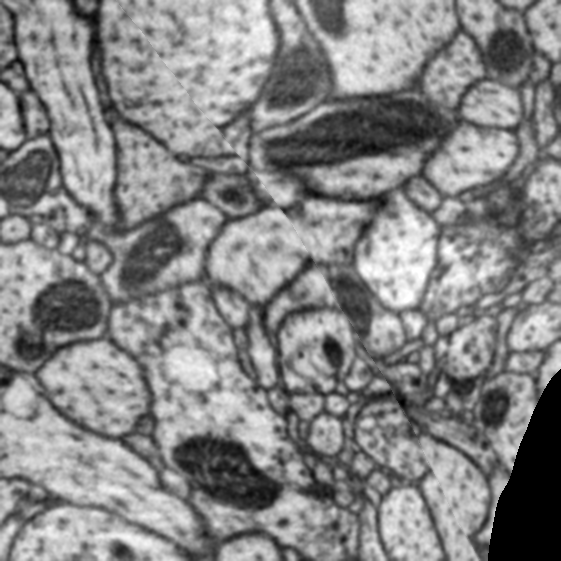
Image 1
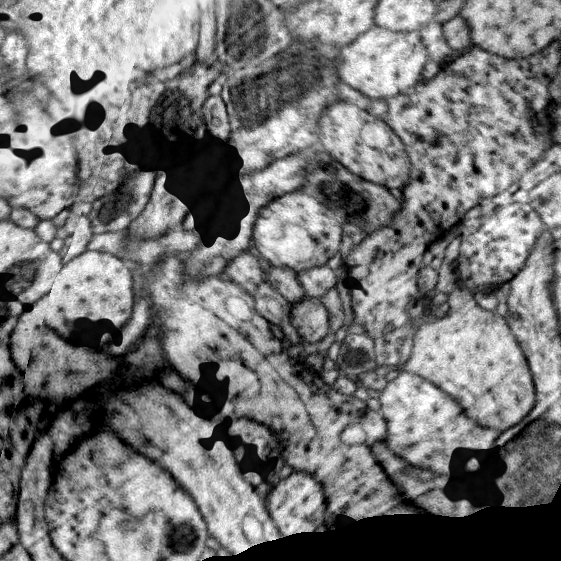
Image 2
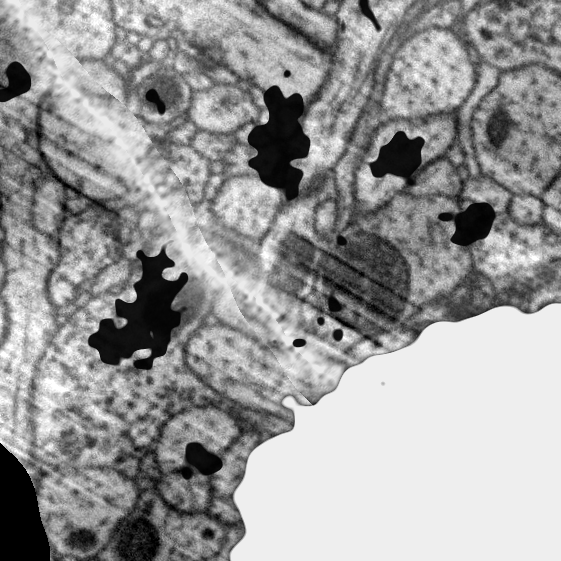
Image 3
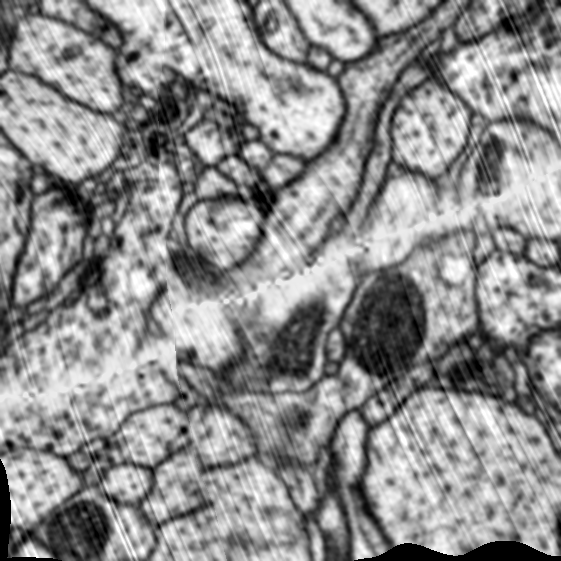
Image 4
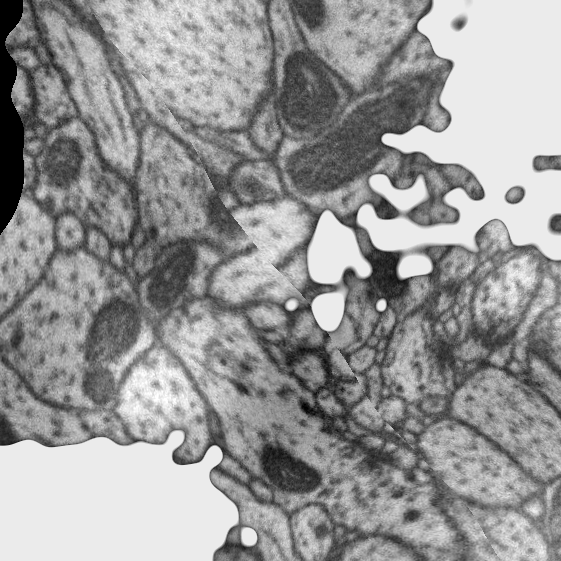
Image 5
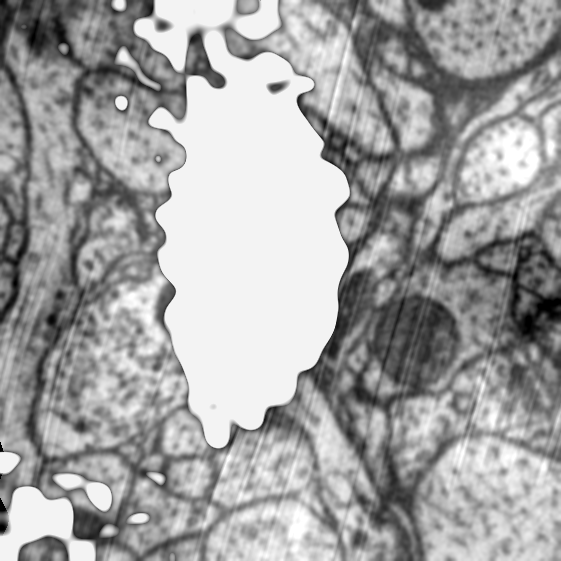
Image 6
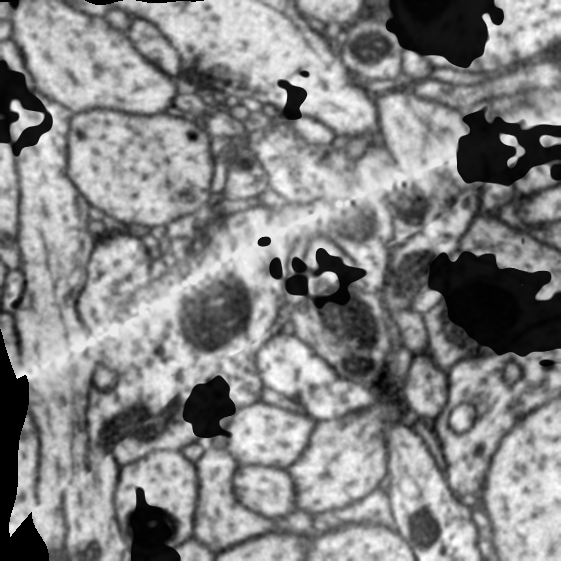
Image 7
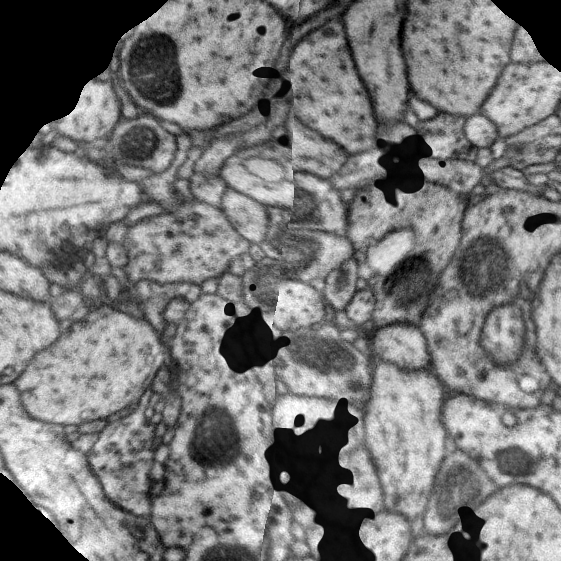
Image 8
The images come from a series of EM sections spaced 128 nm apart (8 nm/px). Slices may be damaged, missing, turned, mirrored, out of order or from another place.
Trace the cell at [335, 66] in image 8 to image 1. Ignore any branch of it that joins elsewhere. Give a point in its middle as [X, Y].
[89, 381]

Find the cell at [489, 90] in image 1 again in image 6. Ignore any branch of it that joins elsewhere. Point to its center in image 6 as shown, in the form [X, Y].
[194, 477]

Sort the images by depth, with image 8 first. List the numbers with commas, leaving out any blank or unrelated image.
8, 7, 6, 3, 4, 2, 5, 1

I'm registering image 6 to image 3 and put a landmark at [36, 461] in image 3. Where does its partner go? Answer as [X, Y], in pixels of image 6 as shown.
[29, 446]

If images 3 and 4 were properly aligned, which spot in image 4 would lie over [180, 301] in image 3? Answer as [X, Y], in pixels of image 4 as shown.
[135, 312]

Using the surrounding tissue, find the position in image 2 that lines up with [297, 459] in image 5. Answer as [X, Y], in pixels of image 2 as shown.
[242, 366]

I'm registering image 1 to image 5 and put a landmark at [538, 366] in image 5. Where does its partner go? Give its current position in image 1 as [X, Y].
[479, 431]

